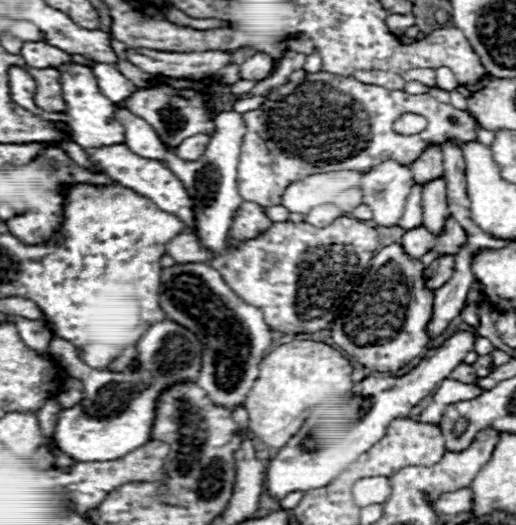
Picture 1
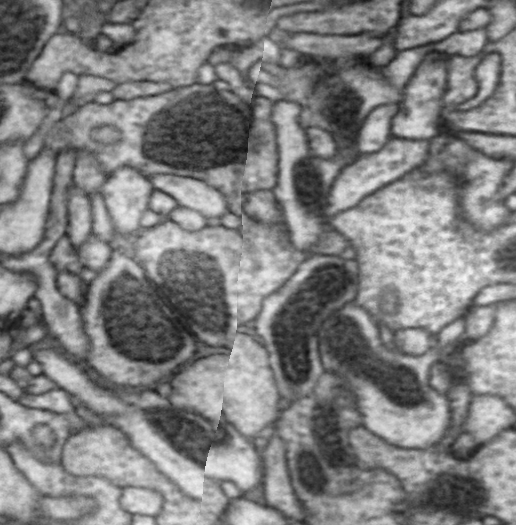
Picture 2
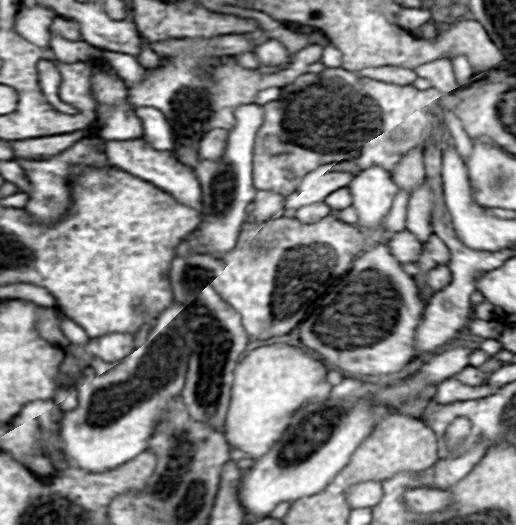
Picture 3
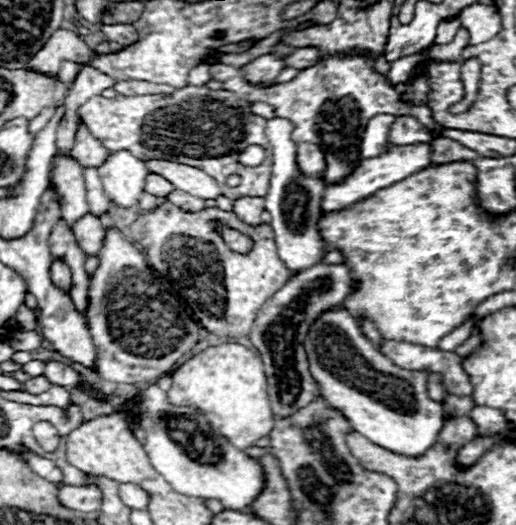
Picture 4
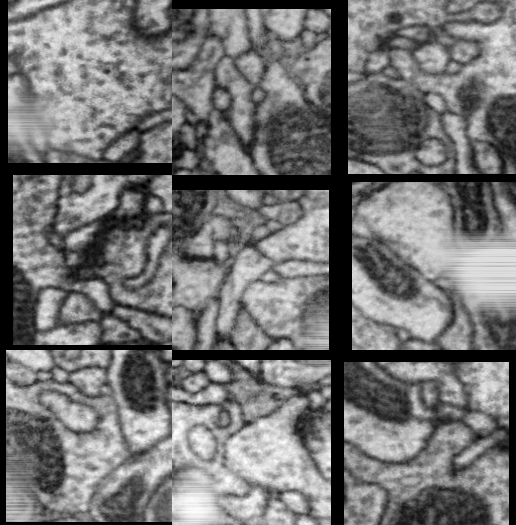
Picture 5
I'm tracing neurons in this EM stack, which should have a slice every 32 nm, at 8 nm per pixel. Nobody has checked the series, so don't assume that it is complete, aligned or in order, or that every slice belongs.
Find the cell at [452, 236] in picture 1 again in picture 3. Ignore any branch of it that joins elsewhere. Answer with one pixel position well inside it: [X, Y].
[435, 253]

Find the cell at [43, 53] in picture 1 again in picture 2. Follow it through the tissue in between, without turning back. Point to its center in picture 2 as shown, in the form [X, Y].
[472, 43]

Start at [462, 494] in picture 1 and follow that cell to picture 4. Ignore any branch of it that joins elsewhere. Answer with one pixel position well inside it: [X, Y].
[81, 500]

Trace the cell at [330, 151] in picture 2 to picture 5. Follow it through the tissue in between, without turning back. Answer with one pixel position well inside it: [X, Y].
[488, 160]

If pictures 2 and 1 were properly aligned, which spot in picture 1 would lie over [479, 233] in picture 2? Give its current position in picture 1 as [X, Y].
[39, 244]

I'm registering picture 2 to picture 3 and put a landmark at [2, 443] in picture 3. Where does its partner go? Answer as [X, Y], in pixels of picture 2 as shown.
[506, 419]

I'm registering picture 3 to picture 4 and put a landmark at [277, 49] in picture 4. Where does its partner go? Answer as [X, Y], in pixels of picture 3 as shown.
[265, 33]

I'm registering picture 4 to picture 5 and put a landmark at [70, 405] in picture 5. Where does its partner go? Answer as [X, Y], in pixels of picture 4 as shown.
[232, 230]

